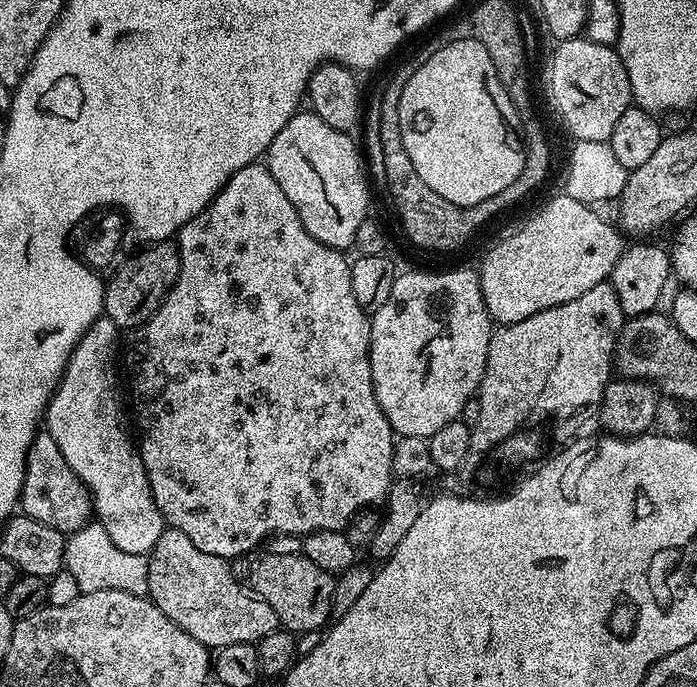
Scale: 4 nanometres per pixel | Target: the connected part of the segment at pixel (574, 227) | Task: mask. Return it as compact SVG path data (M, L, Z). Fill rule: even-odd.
M559 194L553 200L548 200L513 236L508 236L505 240L500 240L488 253L484 256L484 261L478 267L478 275L480 277L480 289L482 290L482 298L486 302L486 310L488 315L492 317L497 325L513 324L514 322L522 322L522 318L530 318L530 314L538 314L542 310L550 310L550 306L562 306L562 302L574 302L574 298L578 298L582 294L586 294L586 290L594 290L594 286L605 283L611 277L614 266L618 262L618 258L624 252L626 240L618 231L617 225L612 224L608 220L603 220L598 213L595 212L595 207L589 206L583 200L575 200L567 194Z

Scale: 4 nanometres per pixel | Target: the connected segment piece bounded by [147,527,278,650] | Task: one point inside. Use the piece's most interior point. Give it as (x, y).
(198, 591)

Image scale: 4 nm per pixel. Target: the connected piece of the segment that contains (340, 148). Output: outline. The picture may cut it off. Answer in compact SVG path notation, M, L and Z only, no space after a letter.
M297 111L296 115L290 118L290 122L286 122L282 130L278 130L278 138L270 142L266 153L266 167L270 174L274 174L274 182L282 186L282 194L290 198L290 206L294 206L305 230L326 246L348 250L356 243L358 226L362 226L362 222L369 215L364 164L360 161L360 152L349 133L330 126L322 117L317 116L315 111L304 111Z

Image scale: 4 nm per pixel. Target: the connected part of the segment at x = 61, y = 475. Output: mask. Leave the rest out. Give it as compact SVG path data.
M46 430L37 432L34 442L28 451L26 474L20 491L19 507L23 515L34 518L46 526L54 526L60 532L71 534L79 528L85 528L93 519L92 495L88 488L66 466L66 458L58 450L58 442Z

